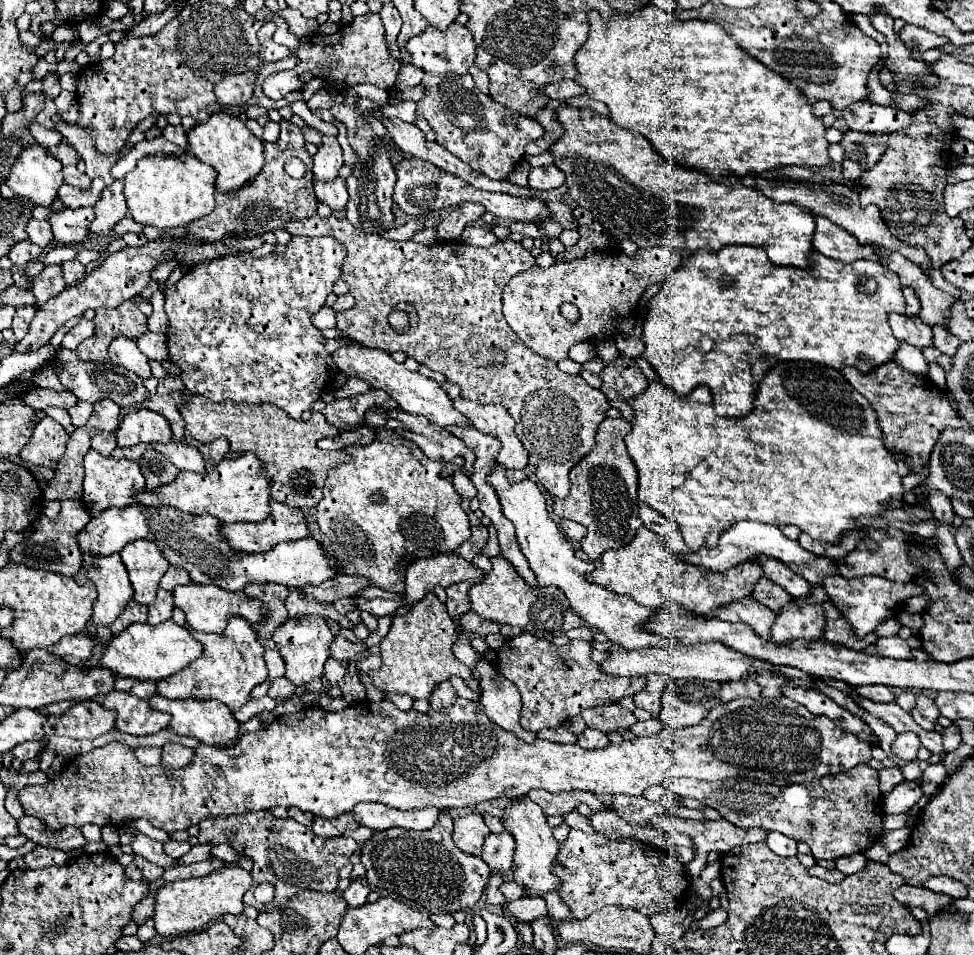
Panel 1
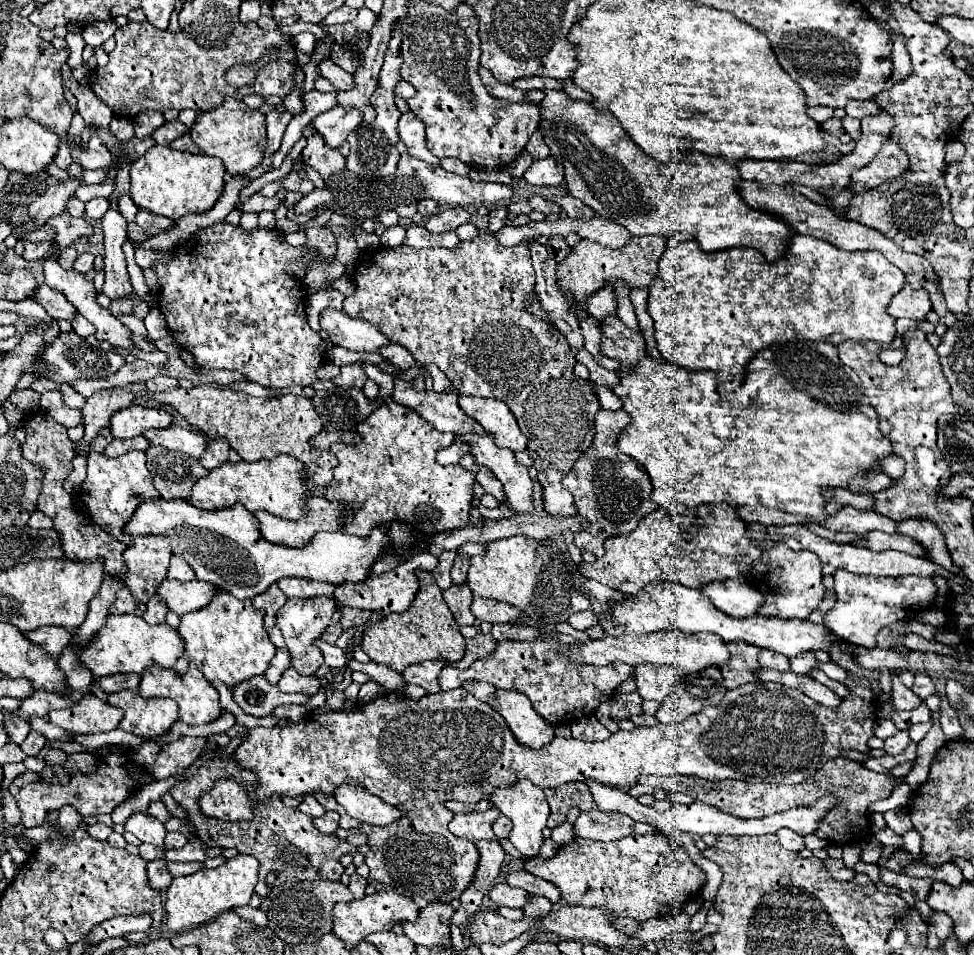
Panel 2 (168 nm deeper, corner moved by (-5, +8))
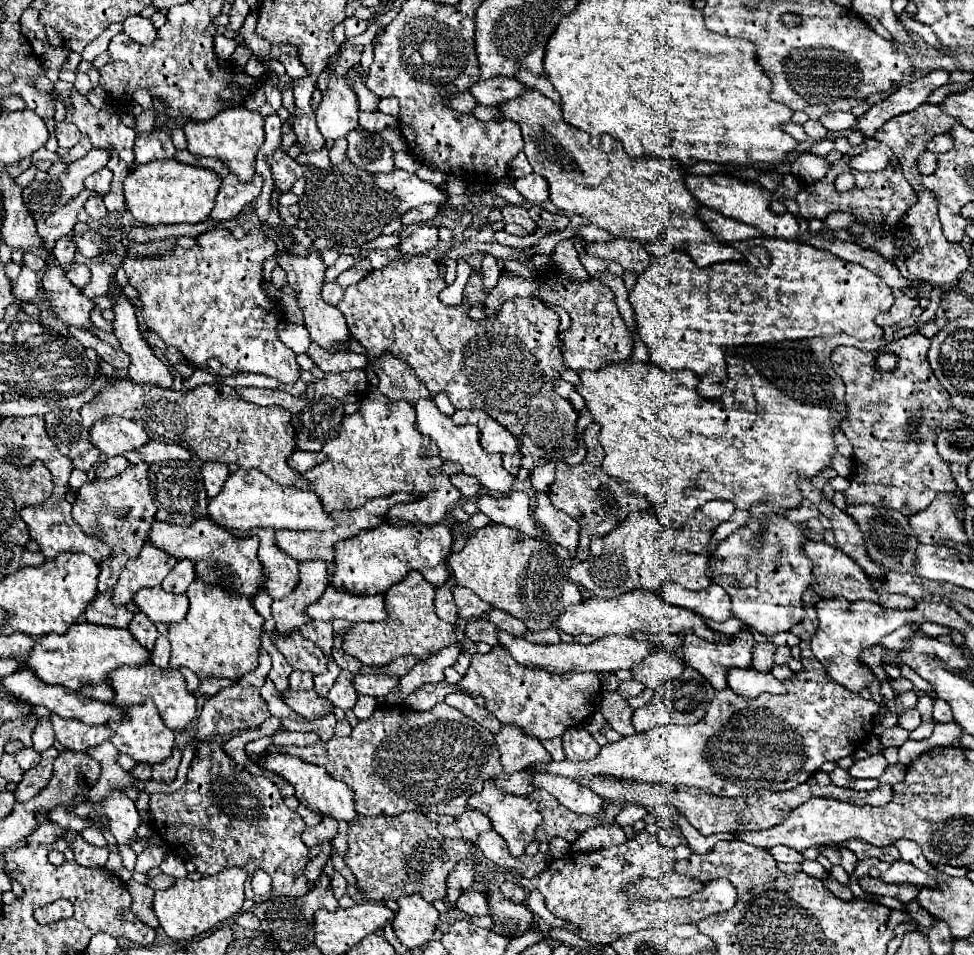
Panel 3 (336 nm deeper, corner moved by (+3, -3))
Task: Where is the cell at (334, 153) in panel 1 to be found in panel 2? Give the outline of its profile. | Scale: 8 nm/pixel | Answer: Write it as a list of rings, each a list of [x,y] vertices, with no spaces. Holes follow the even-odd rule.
[[[337,105],[337,109],[319,113],[311,121],[311,125],[323,137],[323,141],[329,149],[339,149],[341,143],[345,143],[347,135],[353,129],[357,129],[359,123],[361,123],[361,113],[357,109],[347,109],[341,105]]]

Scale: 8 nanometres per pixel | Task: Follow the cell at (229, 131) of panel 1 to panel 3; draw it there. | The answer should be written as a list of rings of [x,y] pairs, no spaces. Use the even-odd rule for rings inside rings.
[[[235,106],[219,112],[219,116],[213,116],[211,120],[205,122],[187,122],[183,126],[185,138],[187,138],[187,150],[191,154],[203,154],[217,158],[225,162],[231,172],[241,180],[241,182],[251,182],[255,176],[255,158],[265,142],[265,132],[263,132],[263,116],[259,112],[247,110],[245,106]]]

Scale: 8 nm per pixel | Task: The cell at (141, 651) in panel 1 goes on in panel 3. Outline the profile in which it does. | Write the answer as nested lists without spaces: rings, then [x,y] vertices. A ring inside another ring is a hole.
[[[79,620],[65,634],[47,634],[35,640],[25,668],[33,670],[39,680],[45,684],[59,684],[69,690],[79,690],[85,684],[103,684],[107,682],[107,674],[119,666],[141,666],[151,660],[151,652],[133,640],[131,632],[89,624],[87,620]]]

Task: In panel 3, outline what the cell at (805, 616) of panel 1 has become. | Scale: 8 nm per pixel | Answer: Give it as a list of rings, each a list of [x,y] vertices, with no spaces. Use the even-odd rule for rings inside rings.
[[[757,504],[749,508],[749,518],[743,526],[731,532],[711,554],[707,576],[713,578],[721,588],[725,588],[731,596],[733,616],[743,620],[749,628],[757,630],[761,636],[775,636],[777,632],[791,630],[805,616],[805,604],[801,600],[803,592],[811,586],[811,560],[803,552],[803,544],[807,542],[807,534],[801,530],[797,522],[787,520],[783,508],[775,508],[775,504]]]

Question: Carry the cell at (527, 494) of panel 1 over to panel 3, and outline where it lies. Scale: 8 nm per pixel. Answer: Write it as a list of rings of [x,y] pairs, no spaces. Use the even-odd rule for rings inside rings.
[[[415,400],[413,408],[417,412],[415,428],[419,428],[419,432],[431,436],[431,440],[437,442],[437,446],[441,450],[441,458],[445,462],[459,462],[463,466],[465,474],[479,478],[481,486],[485,486],[485,488],[489,488],[493,492],[509,492],[511,490],[515,478],[503,468],[501,454],[489,454],[489,452],[485,452],[481,448],[481,444],[479,444],[479,428],[453,424],[453,420],[449,416],[439,412],[439,408],[435,406],[433,400]]]

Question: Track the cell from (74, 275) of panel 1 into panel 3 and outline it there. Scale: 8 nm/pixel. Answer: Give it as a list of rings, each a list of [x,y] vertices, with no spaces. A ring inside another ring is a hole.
[[[75,264],[75,266],[71,266],[71,268],[67,270],[65,276],[71,280],[71,284],[75,284],[77,288],[83,288],[83,286],[89,282],[91,272],[89,272],[89,268],[87,268],[85,264]]]

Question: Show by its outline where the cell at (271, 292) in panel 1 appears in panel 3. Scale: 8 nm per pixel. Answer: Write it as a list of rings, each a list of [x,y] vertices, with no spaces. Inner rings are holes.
[[[253,226],[241,240],[237,240],[225,228],[205,232],[197,240],[199,246],[189,250],[175,246],[161,258],[123,260],[123,270],[129,278],[129,284],[137,290],[137,298],[131,298],[129,302],[135,306],[143,340],[147,338],[147,332],[157,334],[167,346],[179,348],[185,360],[201,370],[205,370],[207,360],[215,356],[223,366],[237,372],[257,372],[277,378],[285,384],[293,384],[295,380],[299,380],[301,368],[295,362],[295,352],[281,344],[277,338],[277,324],[281,322],[281,310],[277,308],[279,302],[267,298],[261,288],[263,260],[275,256],[275,242],[267,238],[259,226]]]

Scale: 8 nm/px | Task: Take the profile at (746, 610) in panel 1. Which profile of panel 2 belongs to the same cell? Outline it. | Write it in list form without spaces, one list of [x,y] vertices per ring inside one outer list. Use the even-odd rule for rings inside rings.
[[[745,579],[733,581],[715,581],[703,587],[703,593],[711,599],[711,603],[731,617],[751,617],[757,615],[763,605],[763,593],[755,589]]]

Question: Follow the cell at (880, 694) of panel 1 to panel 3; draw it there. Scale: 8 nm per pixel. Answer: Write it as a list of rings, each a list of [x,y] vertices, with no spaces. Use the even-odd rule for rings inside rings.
[[[913,708],[913,710],[907,710],[905,714],[901,714],[899,716],[899,726],[901,728],[905,728],[905,730],[915,730],[917,726],[921,724],[921,714],[919,714],[919,710],[917,708]]]

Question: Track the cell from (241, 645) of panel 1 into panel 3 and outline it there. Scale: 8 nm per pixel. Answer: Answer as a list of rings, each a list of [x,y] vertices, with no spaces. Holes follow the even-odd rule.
[[[195,580],[185,594],[189,598],[187,616],[181,622],[169,624],[171,668],[185,666],[197,676],[217,676],[227,680],[239,680],[255,670],[263,618],[255,612],[251,600],[235,596],[231,590],[203,584],[201,580]]]

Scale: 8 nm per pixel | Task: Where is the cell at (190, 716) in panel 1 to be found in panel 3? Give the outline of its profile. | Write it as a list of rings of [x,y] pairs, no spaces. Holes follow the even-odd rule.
[[[147,662],[143,666],[123,666],[109,674],[107,684],[115,692],[113,702],[117,706],[135,706],[135,704],[141,704],[141,698],[143,700],[149,698],[157,706],[159,716],[165,722],[165,726],[169,726],[171,730],[183,730],[195,718],[195,696],[187,692],[185,678],[179,670],[173,670],[173,668],[163,670],[151,662]]]

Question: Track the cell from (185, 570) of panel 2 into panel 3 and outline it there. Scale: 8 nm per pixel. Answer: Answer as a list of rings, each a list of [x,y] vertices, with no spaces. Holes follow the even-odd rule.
[[[179,560],[173,572],[169,572],[169,576],[163,580],[161,588],[165,592],[183,594],[193,580],[195,580],[195,566],[191,566],[191,560]]]

